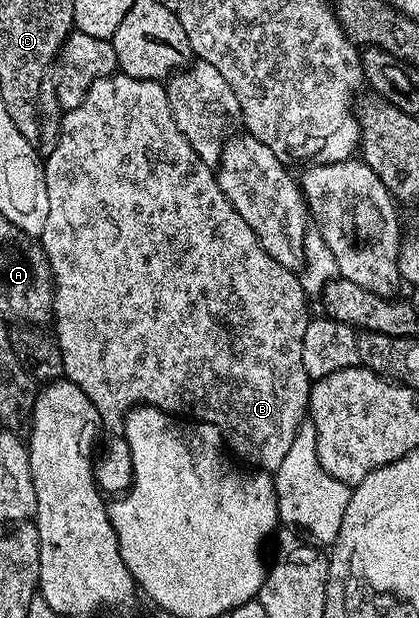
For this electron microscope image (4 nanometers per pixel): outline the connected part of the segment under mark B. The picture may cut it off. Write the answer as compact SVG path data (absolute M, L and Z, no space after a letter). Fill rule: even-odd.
M115 72L108 75L107 78L96 80L92 84L92 88L88 88L88 96L84 96L84 104L80 104L80 108L72 108L63 113L60 140L56 144L56 148L52 148L52 152L45 155L44 158L46 183L48 184L48 220L44 224L44 232L40 235L41 244L48 256L48 264L54 277L54 312L52 315L54 330L52 329L52 334L57 341L64 360L63 375L69 382L76 384L76 388L80 388L80 392L84 392L84 396L88 396L88 400L92 400L92 404L98 413L98 421L105 429L107 426L110 430L121 431L126 421L126 415L134 407L155 406L157 410L164 410L168 414L185 416L190 420L207 422L217 426L222 431L229 453L235 459L243 458L247 462L243 462L247 467L257 468L262 472L273 472L280 468L280 464L284 464L284 456L288 456L288 448L292 448L292 440L296 438L296 432L303 422L307 421L310 409L310 387L312 385L312 379L308 376L308 372L304 372L304 364L302 363L304 360L304 332L310 323L312 311L306 307L308 296L302 287L301 277L297 273L293 274L290 271L301 271L306 264L304 240L308 233L308 227L306 227L306 222L308 226L308 211L306 200L302 196L302 187L296 181L295 175L293 178L286 171L285 164L287 165L279 154L272 152L272 148L268 148L268 144L260 144L260 140L256 140L251 134L234 132L227 137L225 144L222 146L222 155L216 167L216 173L218 173L217 182L214 179L215 171L208 164L204 164L204 160L200 160L200 156L196 156L196 152L192 152L192 144L188 144L188 140L184 140L184 132L180 132L180 128L176 128L176 120L172 120L172 108L168 104L166 87L161 81L140 80L121 72Z

